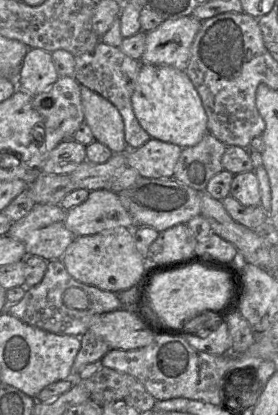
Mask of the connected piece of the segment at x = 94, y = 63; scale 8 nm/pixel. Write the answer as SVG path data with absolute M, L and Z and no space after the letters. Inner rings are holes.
M102 41L97 43L92 52L75 56L74 78L80 85L98 93L118 109L124 122L125 141L132 148L139 148L151 138L138 122L131 102L140 68L140 60L135 60L124 54L119 47Z

